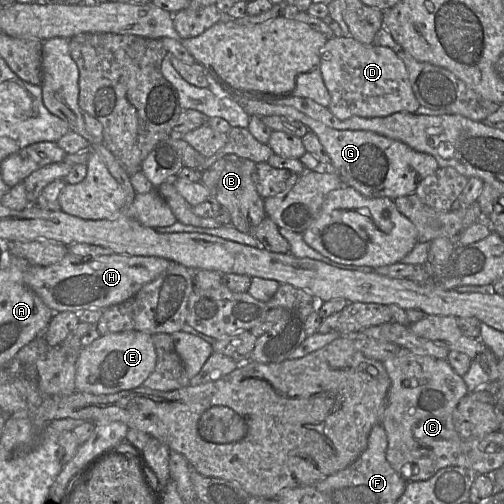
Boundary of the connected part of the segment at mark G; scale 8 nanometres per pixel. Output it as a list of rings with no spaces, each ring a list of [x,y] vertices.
[[[249,100],[242,104],[249,116],[286,116],[303,123],[314,132],[330,157],[330,164],[320,164],[321,171],[333,171],[342,181],[368,198],[387,197],[395,200],[415,193],[420,182],[437,171],[436,159],[427,153],[413,150],[405,143],[370,131],[337,130],[314,120],[292,106]]]

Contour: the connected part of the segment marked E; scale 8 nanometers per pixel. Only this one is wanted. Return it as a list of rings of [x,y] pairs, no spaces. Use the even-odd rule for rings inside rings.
[[[124,331],[100,335],[90,345],[82,347],[76,361],[75,388],[92,394],[114,394],[141,386],[154,371],[156,348],[149,335],[140,331]]]

